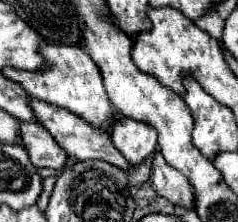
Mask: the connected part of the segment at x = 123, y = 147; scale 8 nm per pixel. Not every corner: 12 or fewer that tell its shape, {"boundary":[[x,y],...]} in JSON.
{"boundary":[[129,117],[113,125],[113,145],[139,165],[157,147],[157,129]]}

